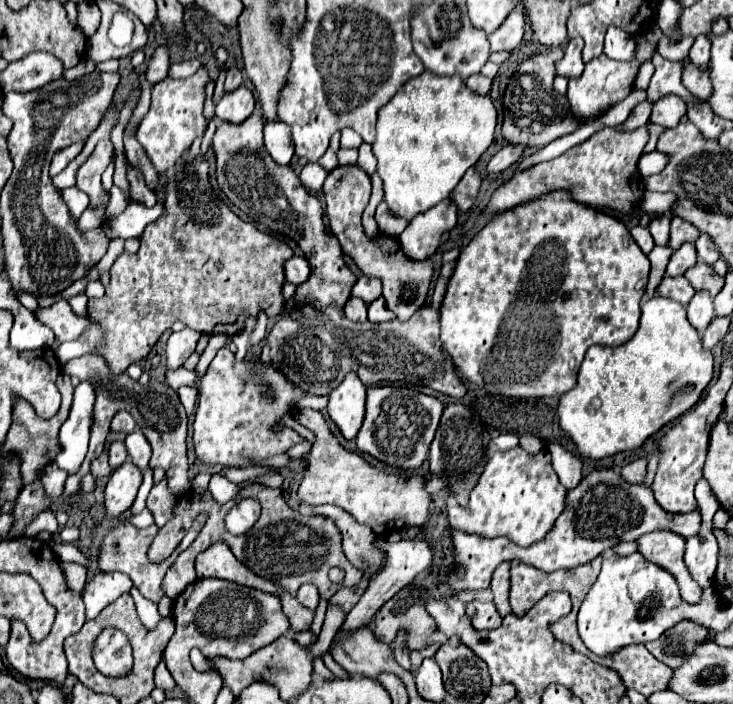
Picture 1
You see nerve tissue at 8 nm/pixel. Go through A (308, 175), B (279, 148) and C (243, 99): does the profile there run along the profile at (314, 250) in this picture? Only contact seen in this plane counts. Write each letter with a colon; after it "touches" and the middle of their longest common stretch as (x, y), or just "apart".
A: touches (306, 187)
B: touches (267, 150)
C: touches (237, 123)

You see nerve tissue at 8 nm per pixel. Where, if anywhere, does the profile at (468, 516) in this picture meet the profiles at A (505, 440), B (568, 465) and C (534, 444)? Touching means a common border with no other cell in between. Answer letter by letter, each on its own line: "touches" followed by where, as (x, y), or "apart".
A: touches (506, 450)
B: touches (555, 470)
C: touches (529, 454)

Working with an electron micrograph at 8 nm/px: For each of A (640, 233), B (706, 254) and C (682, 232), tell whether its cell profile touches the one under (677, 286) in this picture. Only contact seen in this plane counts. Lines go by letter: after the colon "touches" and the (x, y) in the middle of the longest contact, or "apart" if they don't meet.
A: apart
B: apart
C: apart

